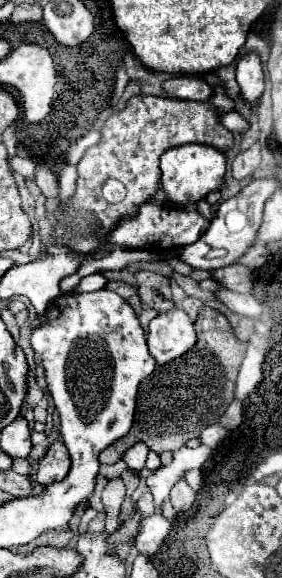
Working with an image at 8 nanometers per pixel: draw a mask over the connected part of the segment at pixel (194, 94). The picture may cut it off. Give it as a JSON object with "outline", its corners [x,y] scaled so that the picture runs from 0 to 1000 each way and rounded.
{"outline":[[[674,131],[603,135],[589,142],[589,159],[610,170],[702,173],[702,176],[738,176],[745,166],[752,166],[752,152],[723,138],[695,138],[695,135],[674,135]]]}

